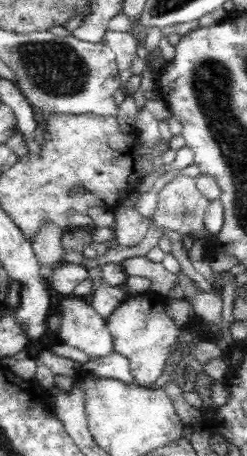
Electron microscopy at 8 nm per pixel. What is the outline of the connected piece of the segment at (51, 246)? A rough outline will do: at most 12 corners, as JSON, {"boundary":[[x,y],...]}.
{"boundary":[[44,223],[32,242],[37,265],[55,269],[62,231]]}

